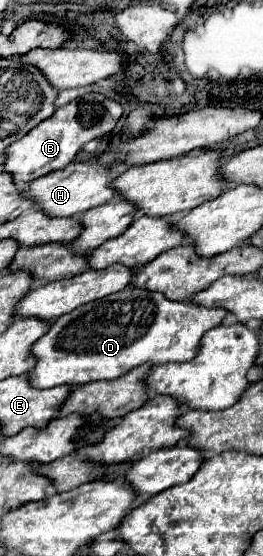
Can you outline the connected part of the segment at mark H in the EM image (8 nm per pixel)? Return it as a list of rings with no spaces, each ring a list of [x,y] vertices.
[[[97,160],[83,164],[79,162],[79,164],[69,164],[65,170],[57,170],[29,182],[27,186],[23,186],[21,194],[33,200],[37,210],[45,212],[49,218],[69,218],[117,198],[117,192],[107,186],[107,178],[109,178],[109,168],[105,168],[105,162],[99,164]]]

